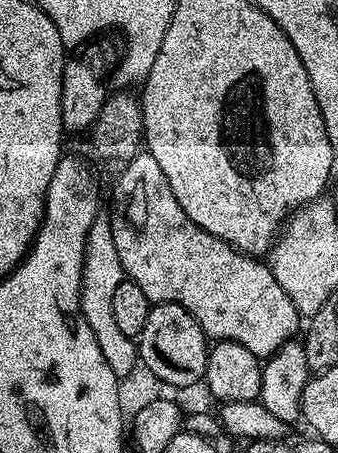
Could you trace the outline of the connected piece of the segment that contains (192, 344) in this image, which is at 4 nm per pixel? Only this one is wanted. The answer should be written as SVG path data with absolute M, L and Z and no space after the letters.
M156 302L149 312L149 320L137 339L139 361L158 379L166 384L191 388L202 379L207 367L209 339L204 334L201 324L181 308L176 302Z

